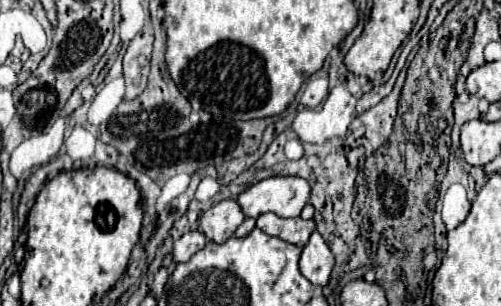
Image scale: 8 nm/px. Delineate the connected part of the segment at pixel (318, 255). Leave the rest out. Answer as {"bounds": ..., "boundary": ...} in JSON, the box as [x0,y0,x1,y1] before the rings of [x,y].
{"bounds":[299,230,335,286],"boundary":[[[315,230],[309,238],[309,242],[303,246],[303,254],[299,260],[301,274],[313,284],[313,286],[325,286],[331,274],[331,268],[335,264],[335,256],[329,250],[323,236]]]}

